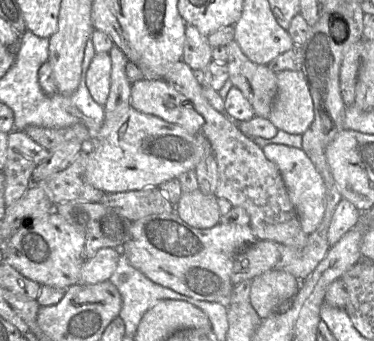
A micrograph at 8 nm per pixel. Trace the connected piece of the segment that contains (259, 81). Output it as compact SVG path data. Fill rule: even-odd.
M236 41L227 46L229 79L253 107L255 116L268 118L277 95L277 73L251 62Z

